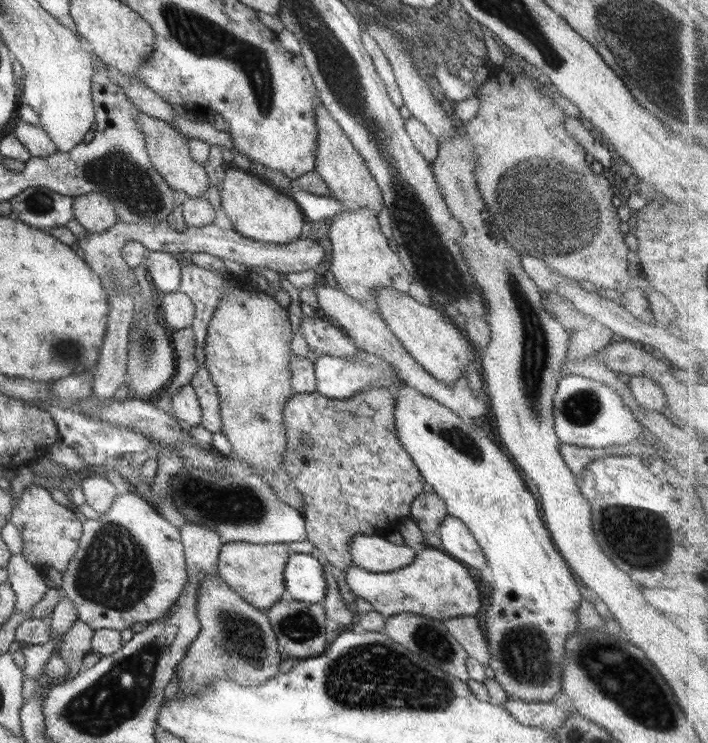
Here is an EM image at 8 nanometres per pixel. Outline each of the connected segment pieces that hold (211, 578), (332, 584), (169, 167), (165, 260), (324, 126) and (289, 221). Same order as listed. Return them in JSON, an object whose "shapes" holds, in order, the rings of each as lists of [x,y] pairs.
{"shapes":[[[[218,574],[207,575],[196,588],[196,615],[201,631],[188,644],[184,658],[175,669],[178,677],[178,695],[200,693],[214,678],[232,679],[240,686],[251,687],[278,675],[283,651],[276,640],[269,617],[248,604],[234,592]]],[[[314,548],[311,555],[320,561],[320,567],[324,570],[326,596],[323,598],[322,603],[325,608],[326,618],[330,620],[330,622],[340,624],[342,628],[349,628],[350,624],[352,624],[352,620],[354,620],[354,613],[346,607],[342,596],[339,595],[336,578],[332,576],[332,564],[328,562],[326,556],[324,556],[322,551],[318,550],[318,548]]],[[[142,111],[136,113],[136,122],[140,132],[144,134],[146,140],[146,148],[148,148],[148,156],[152,160],[152,166],[160,173],[160,176],[166,180],[168,186],[174,191],[182,191],[190,197],[207,196],[206,192],[209,187],[214,185],[213,177],[204,169],[204,166],[194,162],[190,156],[189,141],[178,129],[174,129],[172,125],[166,121],[146,115]]],[[[149,251],[146,257],[146,268],[150,272],[155,289],[162,290],[165,294],[179,290],[182,266],[175,254]]],[[[323,105],[316,107],[316,126],[318,128],[318,148],[315,171],[328,185],[331,194],[343,204],[345,210],[356,211],[360,207],[366,207],[378,214],[378,211],[385,206],[380,187],[370,174],[363,156],[353,147],[340,124],[330,116]]],[[[240,165],[225,166],[226,175],[222,181],[221,209],[232,221],[235,231],[242,236],[265,243],[286,244],[306,235],[302,231],[306,220],[295,199],[287,193],[262,183]]]]}

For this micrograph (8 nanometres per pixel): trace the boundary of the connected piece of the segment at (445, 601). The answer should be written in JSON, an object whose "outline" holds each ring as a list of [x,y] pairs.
{"outline":[[[432,546],[416,554],[412,564],[393,572],[374,573],[348,564],[346,583],[357,597],[372,604],[374,611],[387,618],[402,612],[426,616],[432,620],[472,616],[482,608],[479,585],[460,561]]]}

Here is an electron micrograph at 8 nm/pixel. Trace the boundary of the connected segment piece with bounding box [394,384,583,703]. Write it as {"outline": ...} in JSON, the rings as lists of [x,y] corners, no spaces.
{"outline":[[[406,384],[395,393],[395,399],[398,441],[412,457],[425,482],[431,484],[433,491],[446,503],[449,515],[460,519],[468,527],[488,560],[486,575],[492,587],[492,603],[484,624],[488,628],[486,638],[492,654],[488,665],[493,668],[495,679],[512,700],[550,702],[554,694],[562,691],[564,644],[570,634],[580,629],[576,606],[583,598],[580,595],[581,584],[558,552],[546,528],[537,495],[508,455],[485,433],[472,428],[465,418]]]}

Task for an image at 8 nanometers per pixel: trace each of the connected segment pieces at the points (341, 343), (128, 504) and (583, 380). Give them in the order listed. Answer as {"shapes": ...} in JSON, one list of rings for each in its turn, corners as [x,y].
{"shapes":[[[[321,315],[313,318],[304,316],[300,333],[308,343],[310,351],[320,356],[353,358],[361,352],[352,339]]],[[[131,490],[125,494],[117,494],[108,512],[100,514],[98,520],[86,519],[86,521],[83,522],[83,532],[79,542],[79,549],[74,553],[72,559],[70,559],[66,571],[63,573],[63,581],[61,585],[62,593],[70,598],[70,602],[72,602],[74,608],[78,610],[78,619],[88,624],[88,626],[94,630],[110,629],[121,631],[122,629],[130,629],[132,624],[136,624],[136,622],[141,622],[144,625],[152,623],[156,619],[164,617],[168,608],[171,608],[178,600],[184,585],[187,583],[186,556],[180,537],[180,529],[172,525],[166,518],[162,517],[162,514],[156,506],[150,504],[146,498],[138,492]]],[[[564,375],[554,397],[555,434],[561,444],[603,449],[642,439],[641,424],[622,396],[586,376]]]]}

